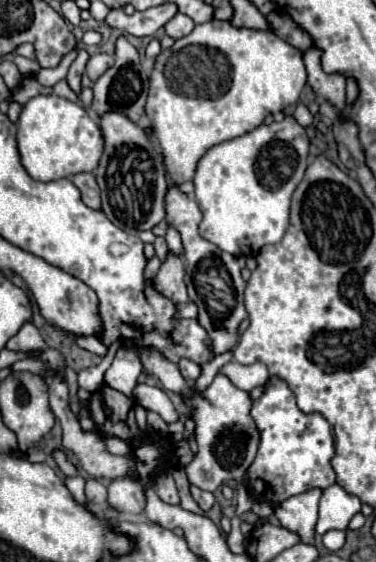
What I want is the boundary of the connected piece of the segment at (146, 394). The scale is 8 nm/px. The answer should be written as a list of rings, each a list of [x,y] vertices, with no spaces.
[[[137,385],[133,389],[133,397],[139,405],[143,405],[149,411],[157,411],[165,423],[175,423],[179,419],[173,403],[169,401],[169,397],[165,395],[163,389],[159,387],[151,387],[151,385]]]

